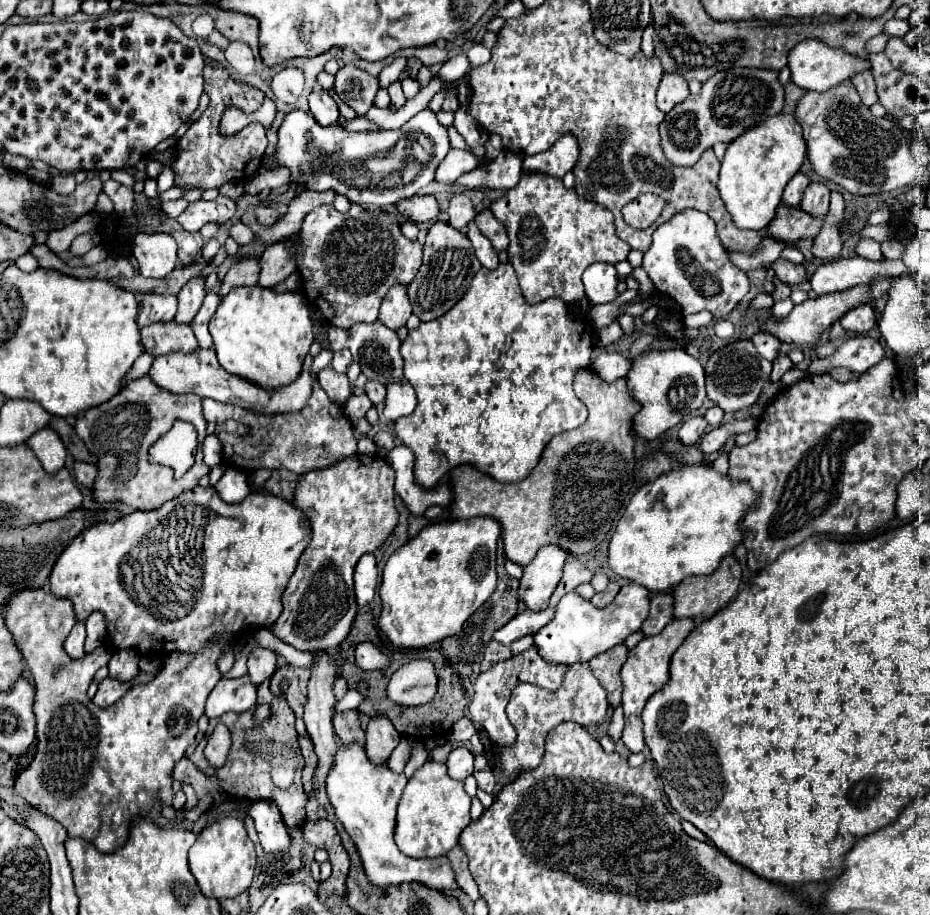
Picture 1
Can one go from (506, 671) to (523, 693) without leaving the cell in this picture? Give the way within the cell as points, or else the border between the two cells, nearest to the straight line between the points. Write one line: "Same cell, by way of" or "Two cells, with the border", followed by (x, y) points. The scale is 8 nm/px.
Two cells, with the border (516, 732), (510, 721), (507, 721), (506, 712), (512, 690), (520, 682), (535, 684), (540, 686), (540, 688), (551, 691), (560, 688), (562, 683)

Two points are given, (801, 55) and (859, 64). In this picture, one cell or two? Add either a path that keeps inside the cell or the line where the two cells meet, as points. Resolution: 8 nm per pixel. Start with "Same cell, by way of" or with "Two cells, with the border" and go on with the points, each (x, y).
Same cell, by way of (830, 58)

